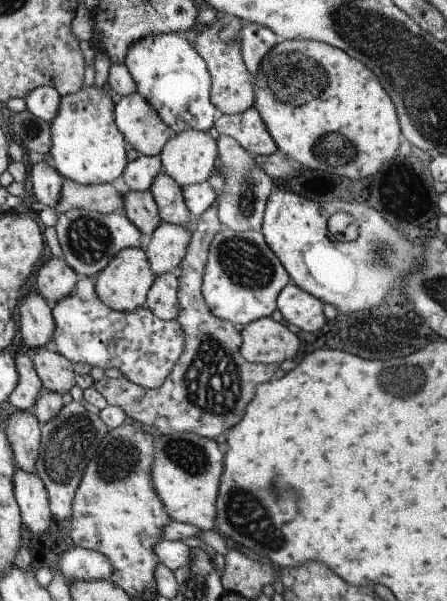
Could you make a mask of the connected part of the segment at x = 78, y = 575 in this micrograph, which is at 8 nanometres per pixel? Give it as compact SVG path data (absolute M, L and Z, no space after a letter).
M75 546L61 556L58 566L67 585L73 580L112 580L112 561L101 552Z

